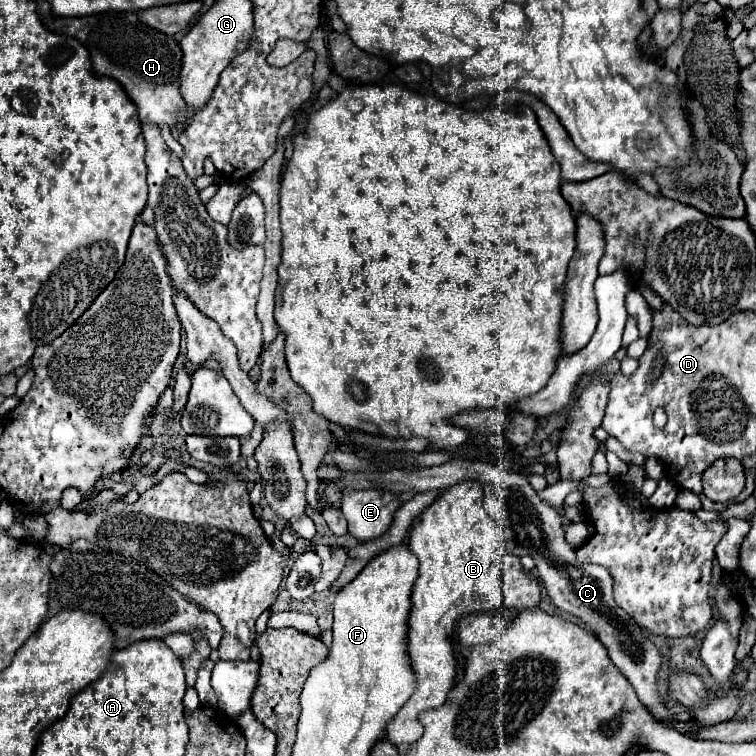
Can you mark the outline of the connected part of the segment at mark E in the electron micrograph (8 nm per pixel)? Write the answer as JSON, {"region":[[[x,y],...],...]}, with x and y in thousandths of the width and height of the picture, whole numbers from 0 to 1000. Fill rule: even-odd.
{"region":[[[456,648],[451,677],[462,690],[462,706],[488,717],[512,704],[528,672],[528,656],[512,648]]]}

